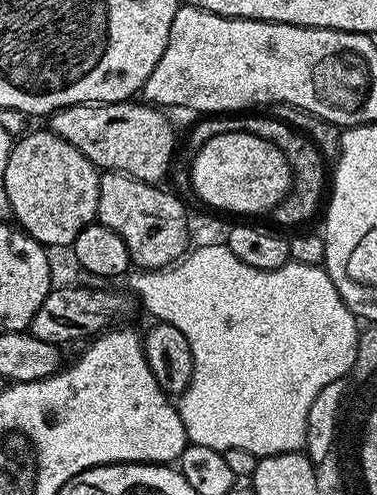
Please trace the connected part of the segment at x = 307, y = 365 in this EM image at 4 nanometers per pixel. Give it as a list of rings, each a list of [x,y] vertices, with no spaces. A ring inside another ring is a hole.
[[[225,244],[213,245],[208,248],[194,247],[182,256],[177,263],[161,269],[134,269],[125,276],[125,290],[146,306],[155,320],[171,323],[188,337],[188,349],[192,349],[192,381],[186,392],[177,400],[176,406],[180,421],[184,421],[187,440],[196,445],[208,445],[208,449],[224,452],[228,449],[242,449],[254,452],[256,456],[279,455],[302,451],[306,446],[306,430],[308,429],[308,409],[312,409],[312,401],[316,401],[316,393],[324,389],[324,385],[345,380],[354,369],[358,352],[360,323],[354,314],[344,305],[336,285],[332,285],[332,277],[328,277],[325,266],[300,265],[286,263],[280,269],[252,269],[252,265],[244,265],[228,249]]]

